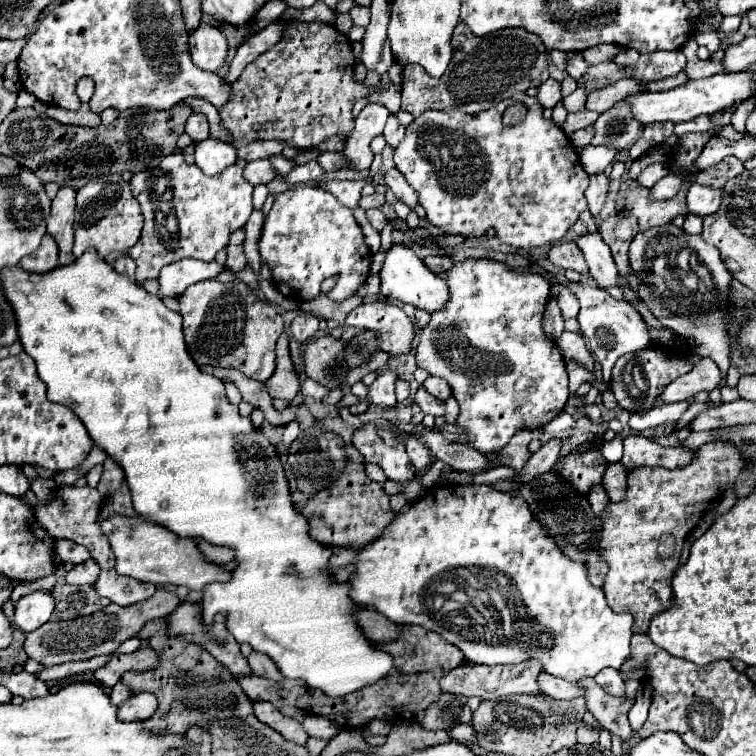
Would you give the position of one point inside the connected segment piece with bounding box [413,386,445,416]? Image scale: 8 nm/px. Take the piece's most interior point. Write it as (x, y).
(427, 403)

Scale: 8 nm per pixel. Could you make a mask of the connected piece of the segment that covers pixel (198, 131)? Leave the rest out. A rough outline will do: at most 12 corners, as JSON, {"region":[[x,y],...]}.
{"region":[[193,112],[185,132],[195,142],[209,138],[205,114]]}

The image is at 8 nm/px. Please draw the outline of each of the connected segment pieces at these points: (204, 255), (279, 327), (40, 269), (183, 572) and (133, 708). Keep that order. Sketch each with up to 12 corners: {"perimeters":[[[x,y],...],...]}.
{"perimeters":[[[181,152],[129,184],[145,220],[137,282],[213,262],[254,209],[239,166]],[[241,280],[197,282],[179,314],[197,364],[265,382],[283,318]],[[49,236],[19,268],[47,274],[57,266],[57,244]],[[139,516],[99,522],[119,574],[201,590],[229,580],[193,538]],[[153,694],[133,696],[117,706],[121,722],[139,722],[157,710]]]}

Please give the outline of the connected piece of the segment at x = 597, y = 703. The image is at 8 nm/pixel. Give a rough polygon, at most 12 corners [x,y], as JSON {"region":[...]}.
{"region":[[581,678],[587,710],[623,742],[631,736],[631,698],[609,696],[595,678]]}

